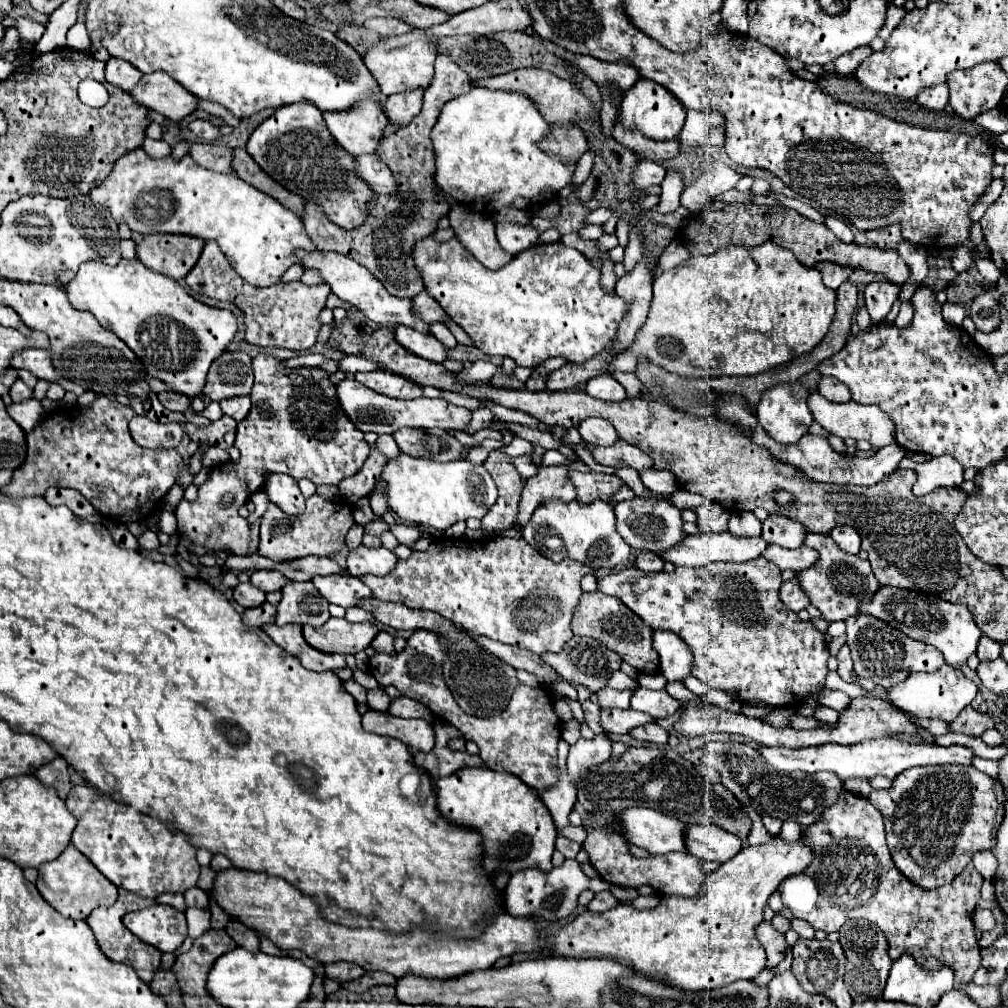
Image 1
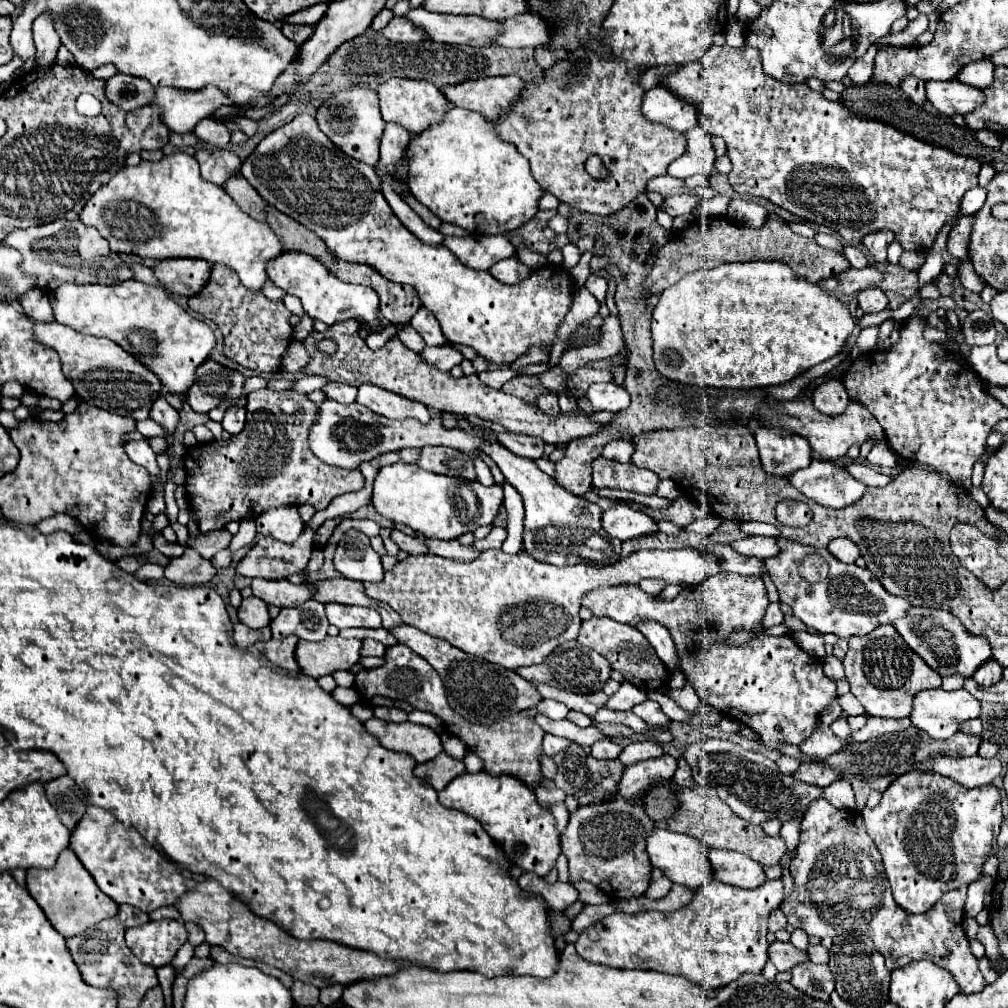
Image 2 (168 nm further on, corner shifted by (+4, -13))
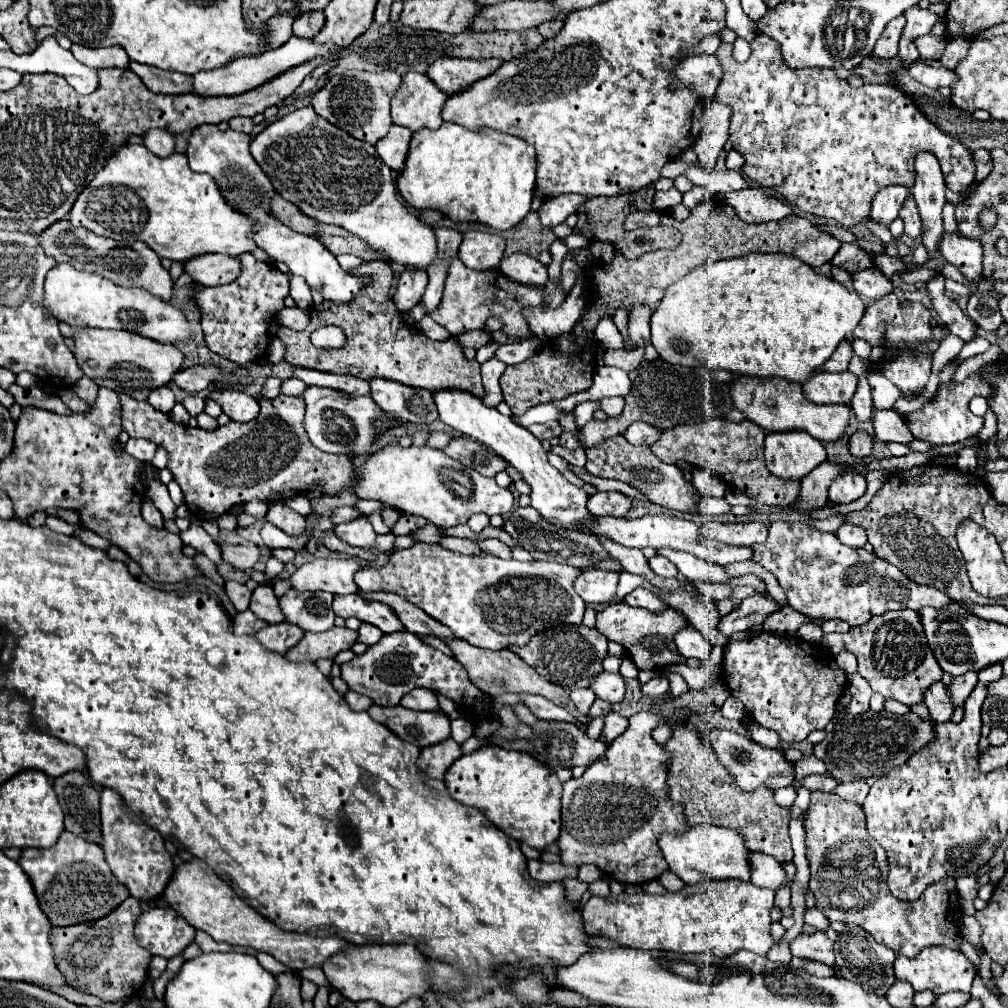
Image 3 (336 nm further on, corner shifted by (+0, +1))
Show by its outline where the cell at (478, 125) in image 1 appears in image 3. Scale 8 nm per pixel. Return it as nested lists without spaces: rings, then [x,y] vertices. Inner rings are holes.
[[[443,122],[439,130],[413,134],[405,166],[397,174],[397,190],[415,210],[441,210],[455,222],[479,222],[495,230],[509,230],[531,210],[535,166],[535,150],[521,138],[493,130],[473,132]]]

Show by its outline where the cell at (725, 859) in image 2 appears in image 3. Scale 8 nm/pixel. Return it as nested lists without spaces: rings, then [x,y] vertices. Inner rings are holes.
[[[755,852],[751,856],[751,882],[755,886],[763,886],[763,888],[771,888],[771,890],[779,890],[785,884],[789,884],[789,876],[783,870],[783,864],[773,860],[773,856],[765,856]]]

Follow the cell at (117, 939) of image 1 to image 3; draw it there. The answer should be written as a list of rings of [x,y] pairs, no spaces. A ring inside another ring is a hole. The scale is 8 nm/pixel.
[[[127,898],[111,916],[105,916],[95,922],[53,928],[51,944],[55,954],[55,964],[65,976],[67,984],[75,990],[99,996],[103,1002],[117,1002],[121,998],[135,996],[147,980],[147,968],[151,954],[141,948],[133,936],[135,922],[141,916],[139,900]]]

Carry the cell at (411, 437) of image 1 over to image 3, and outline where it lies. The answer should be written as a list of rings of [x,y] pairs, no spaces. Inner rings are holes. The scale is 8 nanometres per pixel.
[[[455,438],[455,440],[451,440],[443,450],[445,450],[445,454],[449,458],[459,460],[461,464],[465,464],[465,466],[481,472],[487,478],[495,478],[497,472],[503,472],[509,466],[491,448],[487,450],[483,444],[479,444],[475,440],[467,440],[467,438]]]

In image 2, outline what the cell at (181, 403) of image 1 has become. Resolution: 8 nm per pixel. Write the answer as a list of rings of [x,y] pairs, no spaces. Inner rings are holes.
[[[157,398],[155,404],[151,406],[151,418],[165,428],[165,436],[171,436],[179,424],[179,414],[175,408],[171,408],[163,398]]]

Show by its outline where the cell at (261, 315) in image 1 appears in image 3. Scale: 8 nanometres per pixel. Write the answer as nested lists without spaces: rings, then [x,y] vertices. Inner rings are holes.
[[[241,254],[239,258],[243,270],[235,282],[197,290],[195,298],[201,308],[201,326],[207,348],[245,366],[265,356],[267,344],[271,340],[267,316],[275,316],[283,308],[283,298],[289,294],[289,276],[283,274],[275,264],[259,262],[251,254]]]

